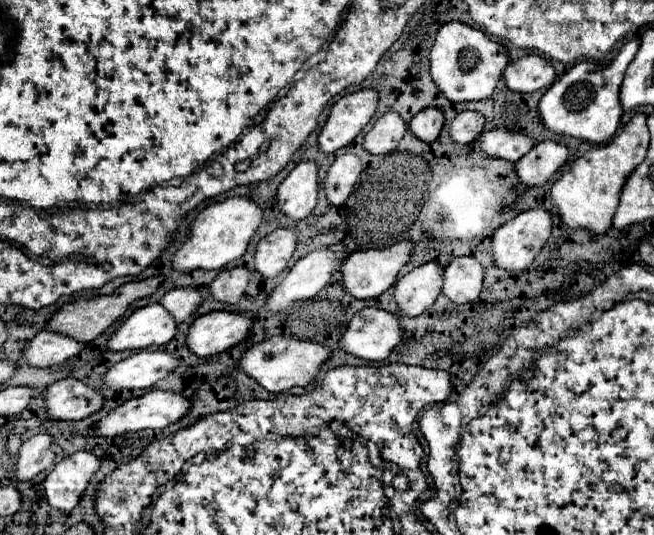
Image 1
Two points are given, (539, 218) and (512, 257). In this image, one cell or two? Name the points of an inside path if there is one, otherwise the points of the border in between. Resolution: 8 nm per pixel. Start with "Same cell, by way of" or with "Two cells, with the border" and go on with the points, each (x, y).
Same cell, by way of (513, 255)

